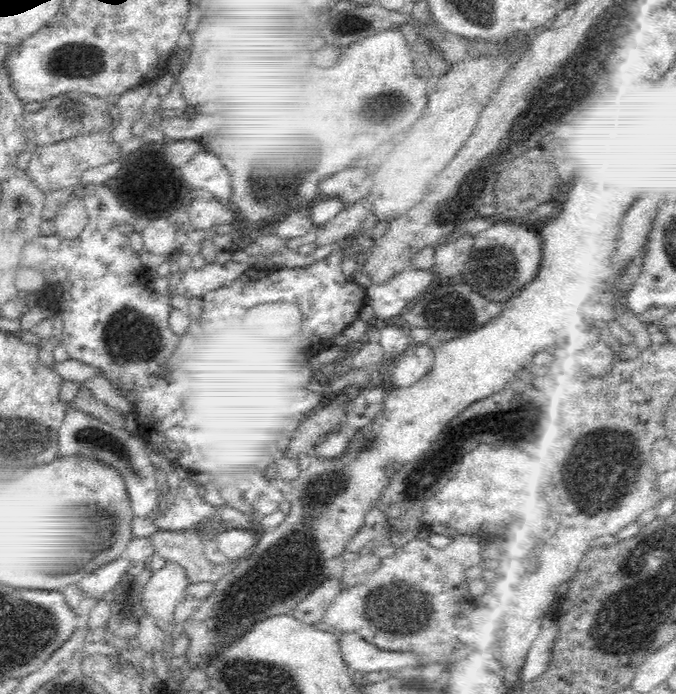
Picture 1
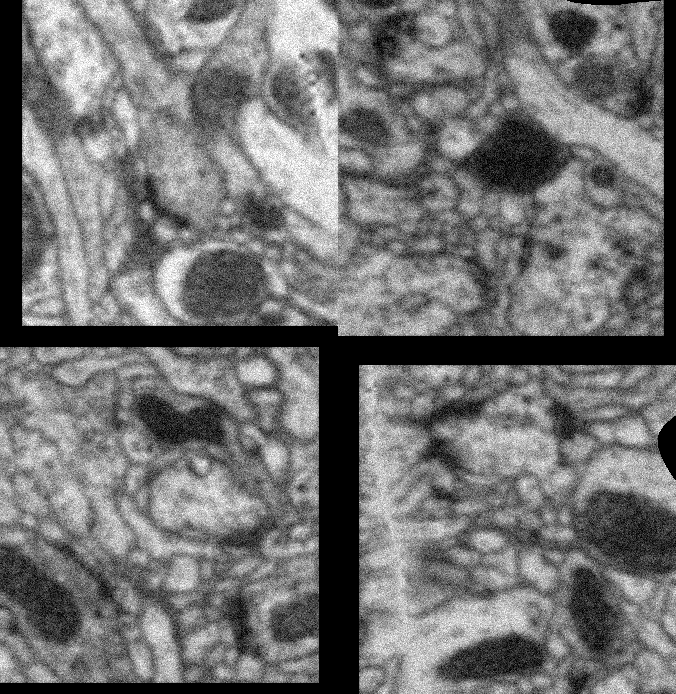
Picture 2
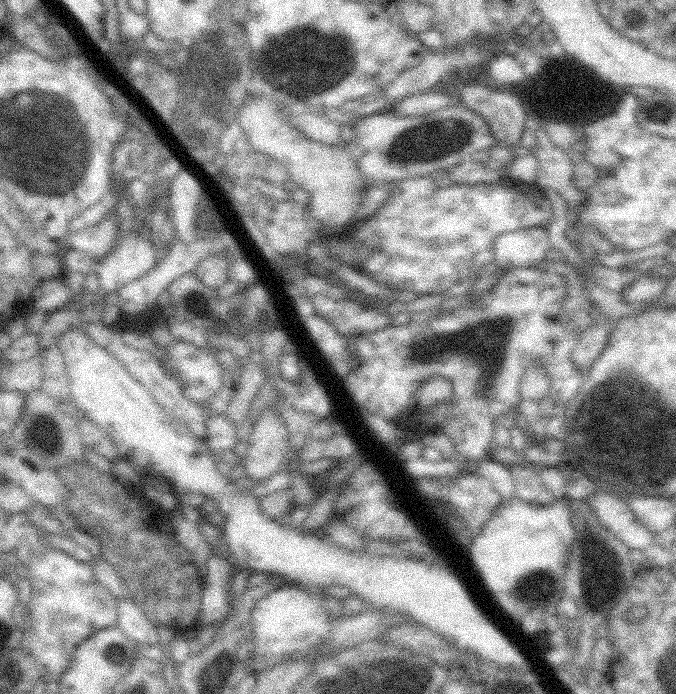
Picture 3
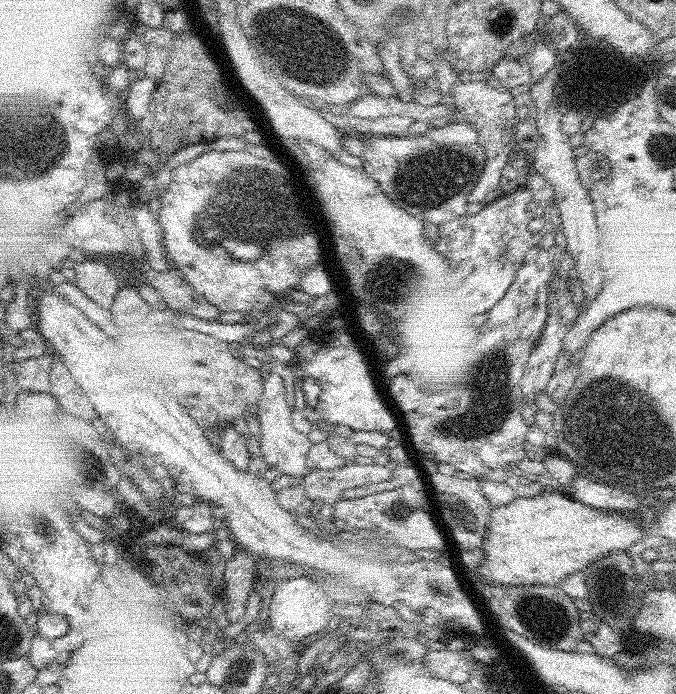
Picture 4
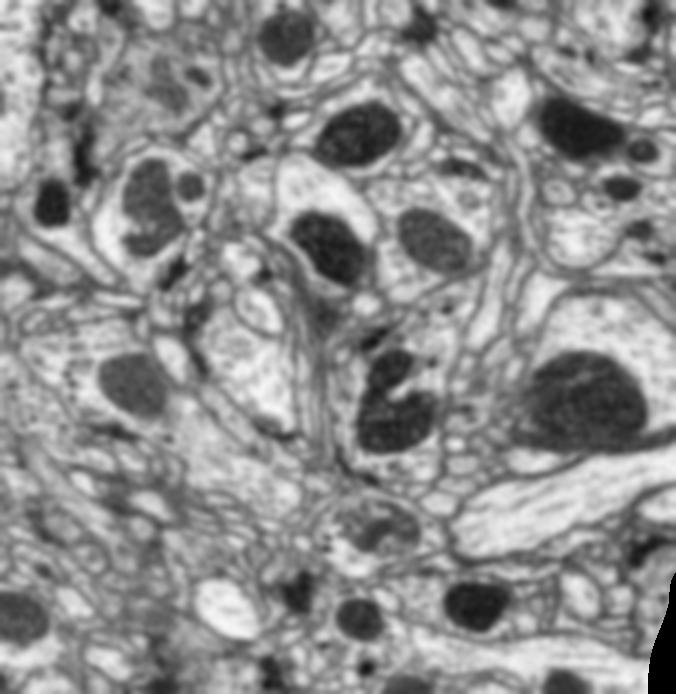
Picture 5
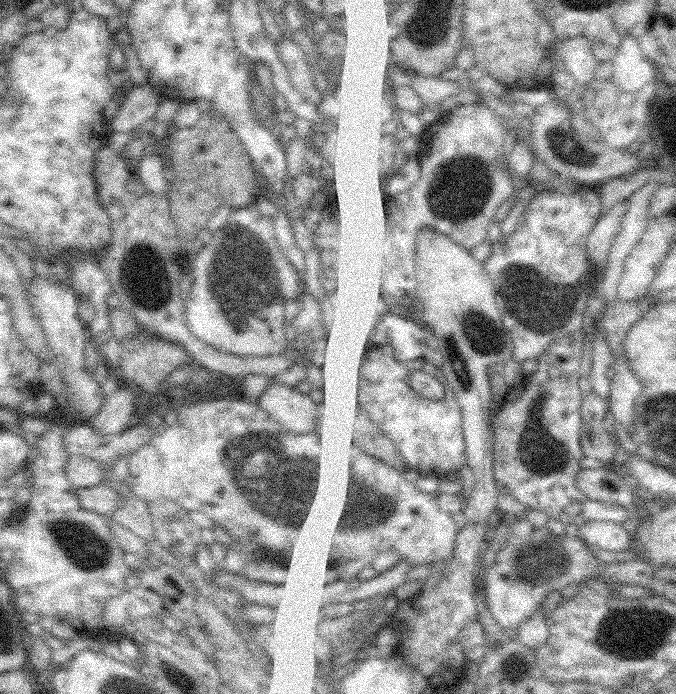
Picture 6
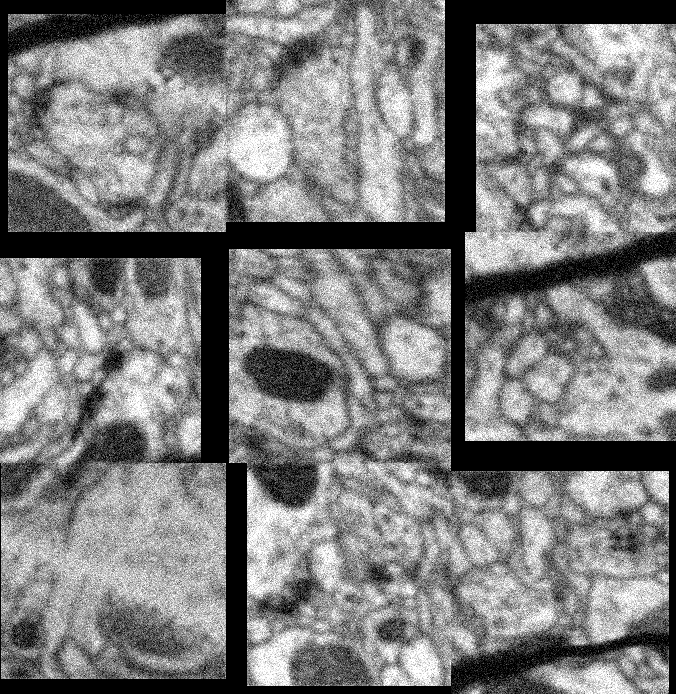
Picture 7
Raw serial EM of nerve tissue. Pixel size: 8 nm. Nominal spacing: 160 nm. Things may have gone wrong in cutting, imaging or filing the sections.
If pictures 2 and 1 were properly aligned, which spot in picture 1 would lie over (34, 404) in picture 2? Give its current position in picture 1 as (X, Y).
(645, 407)

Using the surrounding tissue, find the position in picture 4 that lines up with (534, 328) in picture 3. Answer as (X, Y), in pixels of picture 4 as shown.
(526, 357)

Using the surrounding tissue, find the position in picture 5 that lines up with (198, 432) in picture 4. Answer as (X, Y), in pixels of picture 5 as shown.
(83, 419)

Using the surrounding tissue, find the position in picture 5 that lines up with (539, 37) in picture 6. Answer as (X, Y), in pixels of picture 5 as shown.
(435, 4)

